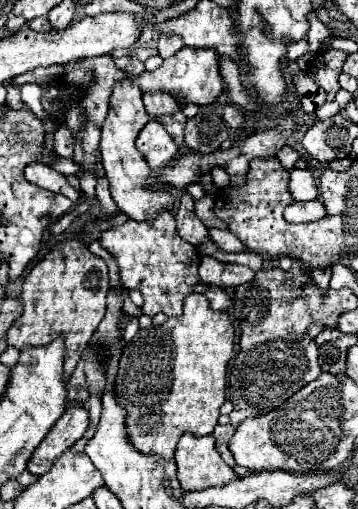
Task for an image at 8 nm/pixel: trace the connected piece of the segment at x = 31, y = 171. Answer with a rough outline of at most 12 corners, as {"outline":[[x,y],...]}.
{"outline":[[38,162],[26,164],[24,176],[32,184],[60,192],[76,202],[78,190],[64,174]]}

